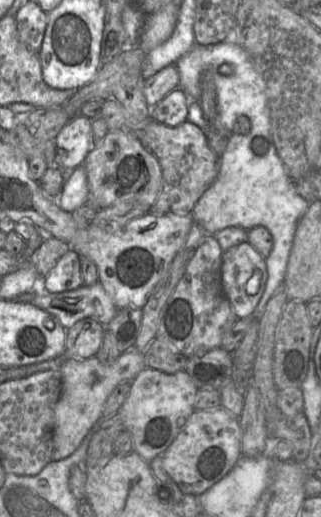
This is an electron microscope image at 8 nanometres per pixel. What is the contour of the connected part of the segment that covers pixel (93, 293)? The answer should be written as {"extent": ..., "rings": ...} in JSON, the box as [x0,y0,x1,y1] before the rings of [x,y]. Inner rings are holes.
{"extent":[30,278,118,329],"rings":[[[42,278],[37,288],[31,291],[34,291],[36,295],[30,303],[56,317],[65,329],[84,318],[93,319],[106,326],[118,310],[99,281],[93,285],[83,285],[70,291],[50,293],[44,289]]]}

